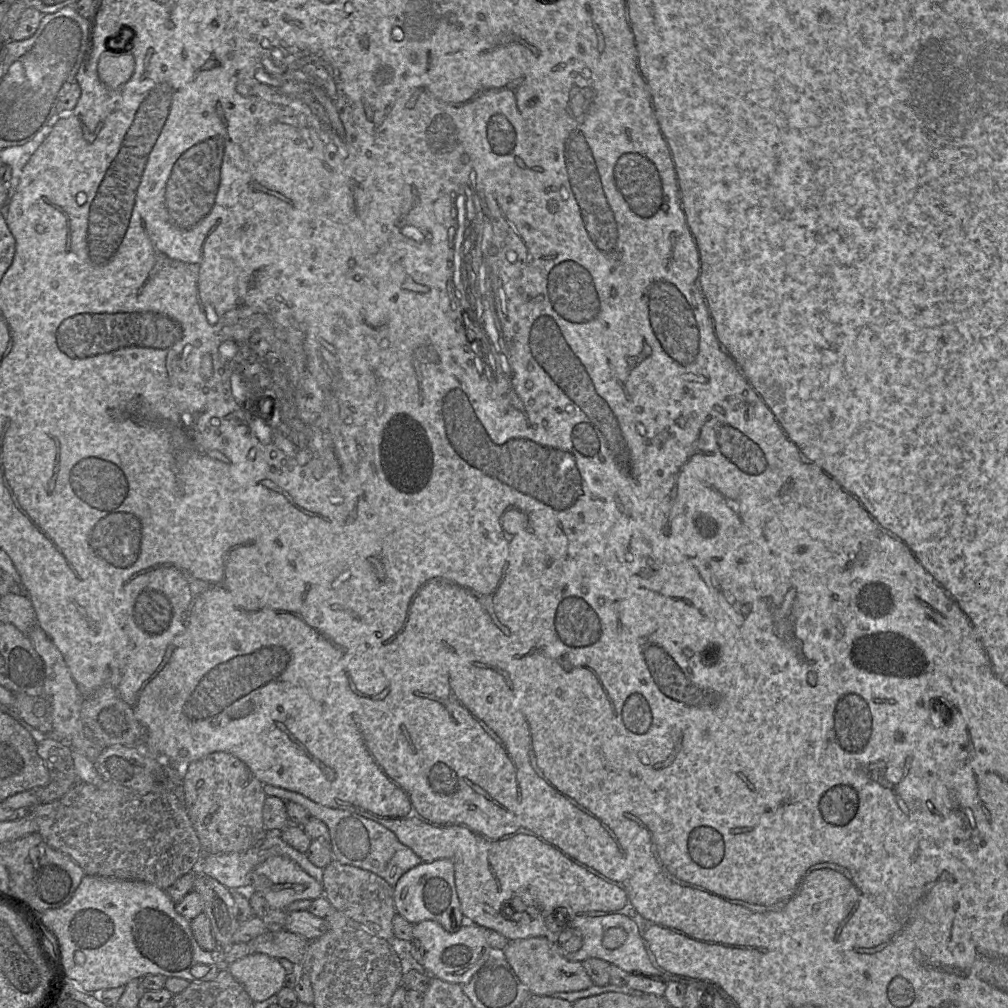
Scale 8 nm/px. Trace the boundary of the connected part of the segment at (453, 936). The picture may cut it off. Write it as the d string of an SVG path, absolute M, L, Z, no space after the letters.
M465 916L463 917L463 925L457 932L453 933L446 931L436 921L421 921L414 925L411 940L403 946L407 948L408 952L410 952L413 958L424 967L429 975L449 983L460 985L468 983L472 976L478 972L488 960L491 953L494 952L487 942L486 929L470 922Z

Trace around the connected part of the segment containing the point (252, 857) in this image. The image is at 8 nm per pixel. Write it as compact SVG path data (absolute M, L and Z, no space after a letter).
M266 833L263 842L243 852L203 854L196 862L196 875L204 874L214 878L229 890L251 885L251 873L260 863L272 856L285 856L295 861L306 873L322 883L323 869L313 865L304 853L294 849L281 837Z

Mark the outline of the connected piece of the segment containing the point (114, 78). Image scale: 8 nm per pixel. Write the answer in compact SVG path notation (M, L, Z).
M106 50L101 54L98 61L98 76L102 83L104 83L109 89L115 89L125 84L132 76L135 68L135 60L131 52L129 51L112 51Z

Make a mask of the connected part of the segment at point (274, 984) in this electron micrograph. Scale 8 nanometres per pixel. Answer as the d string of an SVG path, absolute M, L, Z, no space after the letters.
M251 953L231 963L227 970L255 1003L276 995L284 987L285 969L276 958L265 954Z

